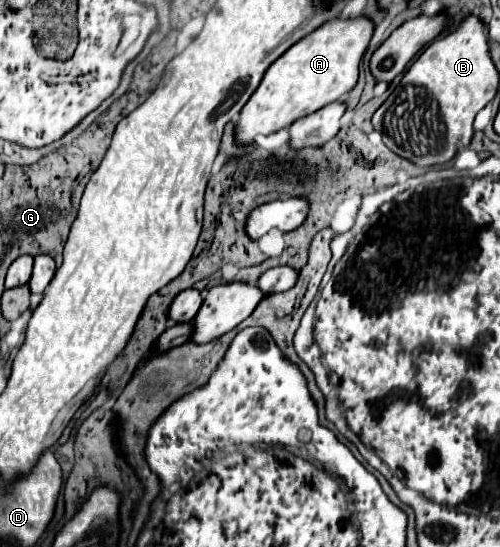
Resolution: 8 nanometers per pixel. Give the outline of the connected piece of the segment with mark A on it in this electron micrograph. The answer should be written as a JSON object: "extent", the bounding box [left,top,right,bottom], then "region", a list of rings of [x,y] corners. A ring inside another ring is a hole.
{"extent":[236,16,374,144],"region":[[[366,16],[334,18],[332,22],[320,26],[320,30],[314,30],[312,34],[308,34],[308,38],[302,38],[300,42],[296,42],[296,46],[292,46],[292,50],[288,50],[288,54],[282,54],[270,66],[270,70],[268,70],[268,74],[264,74],[258,90],[248,100],[248,106],[242,108],[240,122],[236,128],[236,142],[238,144],[252,144],[258,134],[266,134],[266,136],[274,134],[274,132],[290,126],[298,118],[308,116],[308,114],[320,110],[322,106],[328,106],[330,102],[340,100],[358,82],[360,60],[362,60],[362,56],[370,44],[372,34],[374,34],[374,22]]]}

